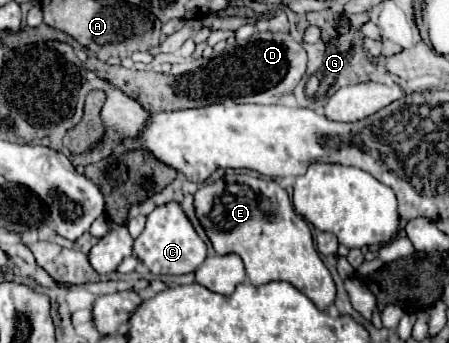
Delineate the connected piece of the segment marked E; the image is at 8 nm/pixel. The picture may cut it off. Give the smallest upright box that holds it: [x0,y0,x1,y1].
[195,174,337,310]

